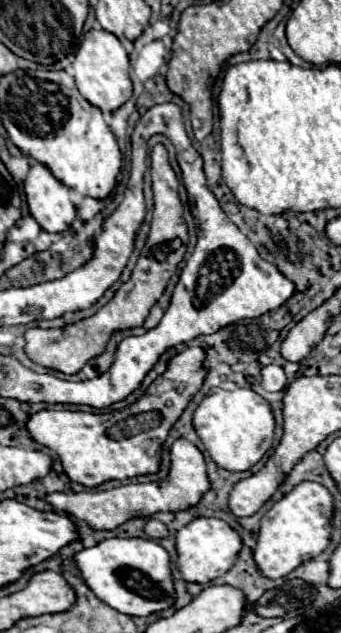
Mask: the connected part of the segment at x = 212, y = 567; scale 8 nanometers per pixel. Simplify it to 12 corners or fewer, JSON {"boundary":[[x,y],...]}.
{"boundary":[[222,519],[176,533],[176,567],[210,583],[232,567],[242,539]]}

